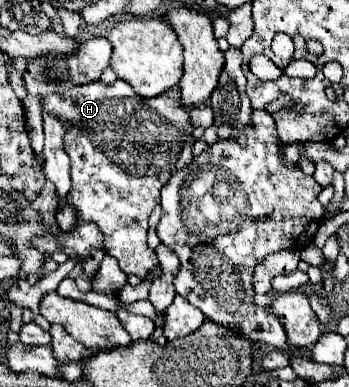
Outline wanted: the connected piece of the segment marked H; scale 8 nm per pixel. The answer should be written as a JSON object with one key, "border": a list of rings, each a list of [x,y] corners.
{"border":[[[122,79],[112,85],[94,81],[90,85],[78,85],[64,93],[44,97],[42,109],[68,127],[64,133],[64,149],[72,159],[72,189],[68,193],[68,205],[76,209],[78,219],[100,227],[104,235],[104,251],[118,261],[120,269],[126,275],[138,275],[142,279],[158,263],[154,249],[146,243],[148,217],[160,203],[160,189],[166,185],[168,177],[192,161],[194,127],[188,111],[180,103],[180,89],[172,87],[158,99],[142,99]]]}

